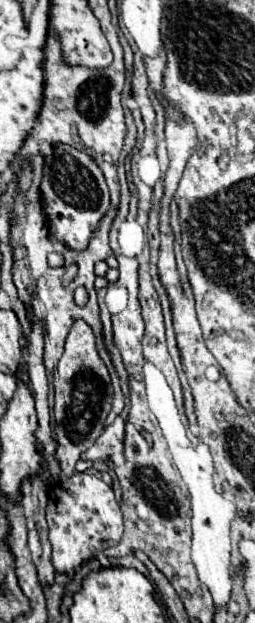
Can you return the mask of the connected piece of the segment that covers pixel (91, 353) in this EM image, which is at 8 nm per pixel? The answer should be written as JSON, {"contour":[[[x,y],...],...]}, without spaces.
{"contour":[[[76,319],[64,345],[64,353],[58,361],[58,367],[54,371],[54,389],[56,389],[56,399],[54,399],[54,421],[56,421],[56,459],[60,461],[62,467],[62,479],[70,477],[76,471],[76,463],[80,455],[100,437],[104,431],[104,421],[110,413],[112,407],[112,383],[108,369],[98,355],[96,343],[94,343],[94,331],[92,327]]]}

